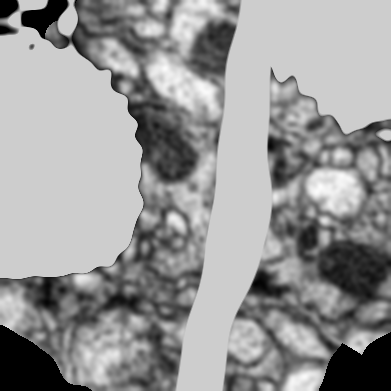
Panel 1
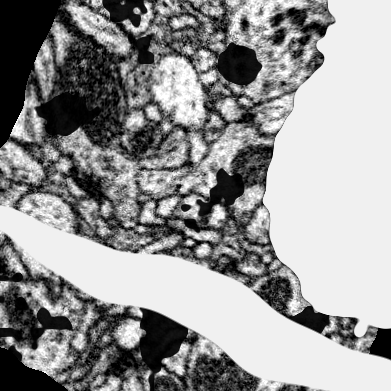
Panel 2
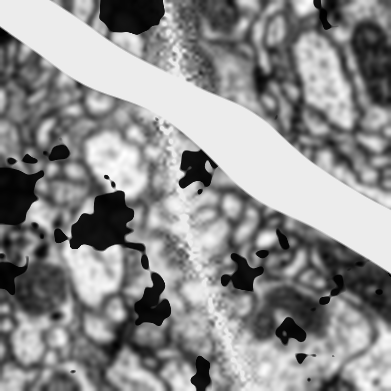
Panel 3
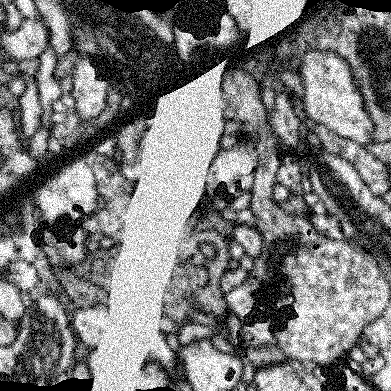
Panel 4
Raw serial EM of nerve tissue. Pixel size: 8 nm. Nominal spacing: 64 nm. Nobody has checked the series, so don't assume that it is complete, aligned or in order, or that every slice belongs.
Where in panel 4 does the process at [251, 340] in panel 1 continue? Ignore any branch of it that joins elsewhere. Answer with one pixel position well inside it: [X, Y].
[329, 97]

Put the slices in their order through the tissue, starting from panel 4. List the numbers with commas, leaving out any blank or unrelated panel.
4, 3, 2, 1

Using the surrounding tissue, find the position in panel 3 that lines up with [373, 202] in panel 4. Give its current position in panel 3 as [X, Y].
[367, 188]

